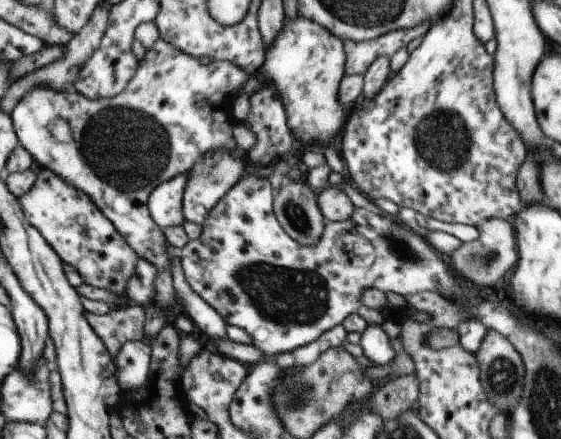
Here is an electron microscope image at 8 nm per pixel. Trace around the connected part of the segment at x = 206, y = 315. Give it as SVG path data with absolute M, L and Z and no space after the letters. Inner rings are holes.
M169 243L165 244L165 250L166 254L169 255L169 266L171 267L169 274L173 279L175 292L182 305L185 306L188 317L198 327L198 330L204 332L206 336L210 336L215 340L218 337L226 337L226 324L222 320L222 316L202 300L196 292L193 292L188 282L186 282L179 256L181 250Z

